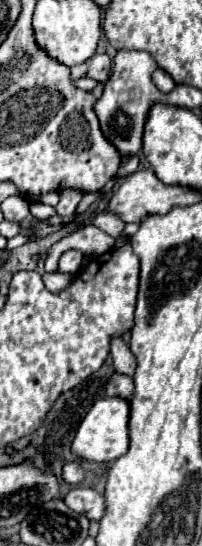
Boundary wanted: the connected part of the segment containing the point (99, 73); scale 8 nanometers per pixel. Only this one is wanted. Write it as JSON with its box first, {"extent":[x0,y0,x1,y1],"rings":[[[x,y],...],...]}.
{"extent":[87,53,110,83],"rings":[[[106,53],[103,54],[95,54],[87,61],[87,78],[91,78],[97,80],[101,83],[104,83],[110,76],[110,70],[108,69],[108,73],[106,69],[104,69],[104,62],[100,60],[100,58],[109,58]]]}

